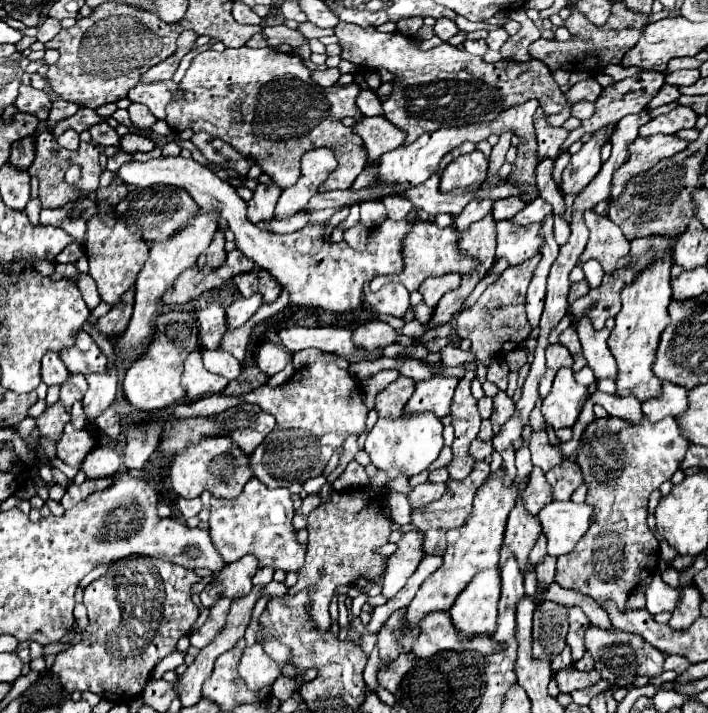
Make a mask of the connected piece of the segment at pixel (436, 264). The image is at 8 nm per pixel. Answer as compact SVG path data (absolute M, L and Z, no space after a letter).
M418 221L414 223L410 235L406 237L404 243L404 271L398 275L388 275L388 277L378 277L376 281L402 281L408 291L416 291L422 281L430 275L446 275L446 273L460 273L460 275L468 275L474 273L478 269L478 259L474 259L472 255L468 255L466 251L460 249L458 245L458 231L454 227L444 227L440 229L436 223L432 221Z

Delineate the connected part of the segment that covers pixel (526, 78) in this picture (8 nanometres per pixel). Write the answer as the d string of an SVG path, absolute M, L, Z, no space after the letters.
M338 23L336 37L340 39L342 59L360 67L376 69L376 71L386 69L394 75L394 89L388 95L388 99L382 103L382 107L384 107L384 117L408 133L406 143L412 143L426 131L436 131L438 127L460 127L466 123L480 123L486 119L494 119L494 115L498 115L498 111L504 111L506 107L524 103L526 99L532 99L532 97L536 97L540 101L542 109L548 115L562 113L562 109L566 107L566 95L554 81L550 69L544 63L538 63L534 59L526 61L522 65L516 61L486 63L482 57L460 51L448 43L442 43L440 47L434 47L428 51L422 51L418 47L418 41L412 37L406 37L402 33L380 33L376 27L358 27L352 23Z

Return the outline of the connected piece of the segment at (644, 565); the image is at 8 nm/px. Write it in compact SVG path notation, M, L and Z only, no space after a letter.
M608 415L602 419L594 419L590 425L586 425L578 445L576 459L582 469L584 483L588 485L586 503L594 507L594 515L590 529L578 541L574 551L558 557L556 583L560 587L588 595L598 605L614 601L620 611L626 611L626 599L630 591L638 587L640 581L652 575L658 567L658 541L646 525L648 497L652 491L656 491L664 481L668 481L676 473L682 455L686 455L686 449L688 441L682 435L682 429L678 427L678 421L674 417L664 417L652 423L646 415L642 415L638 423L632 423L628 419Z

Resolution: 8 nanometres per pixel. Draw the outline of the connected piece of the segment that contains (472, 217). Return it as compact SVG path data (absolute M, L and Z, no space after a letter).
M482 199L482 201L470 201L464 211L454 219L454 227L462 233L466 231L474 221L480 221L484 215L488 215L492 211L492 201L490 199Z

